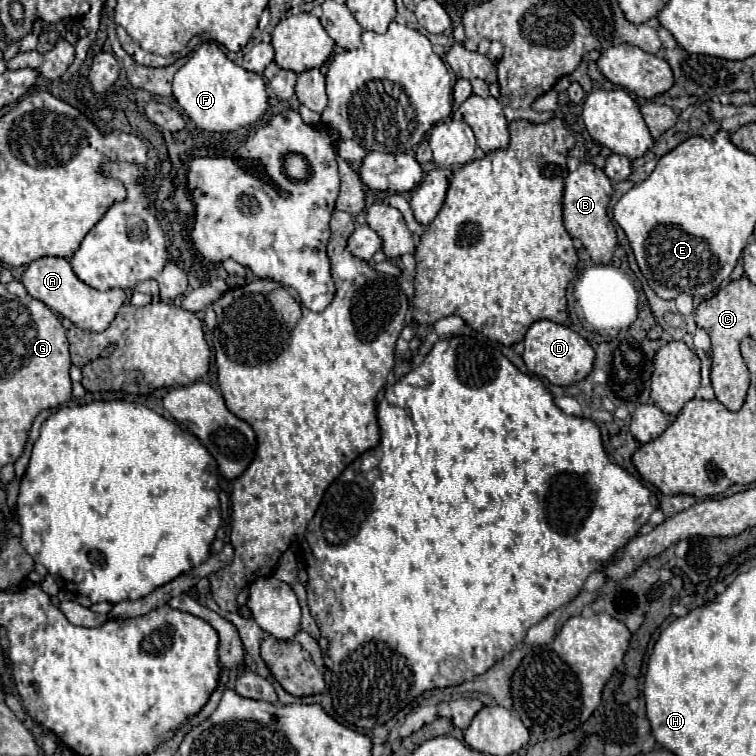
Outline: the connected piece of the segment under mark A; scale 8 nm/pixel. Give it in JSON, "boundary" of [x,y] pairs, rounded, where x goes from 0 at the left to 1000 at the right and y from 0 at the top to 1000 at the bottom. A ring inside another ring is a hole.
{"boundary":[[[52,341],[52,344],[44,344],[36,352],[28,373],[33,376],[36,386],[44,394],[60,399],[73,415],[78,415],[83,421],[91,421],[99,431],[104,431],[110,437],[120,437],[120,439],[142,437],[142,431],[147,429],[152,415],[157,413],[157,407],[168,397],[168,389],[160,381],[134,386],[134,384],[126,384],[126,381],[110,376],[97,362],[94,349],[91,349],[89,341]]]}

